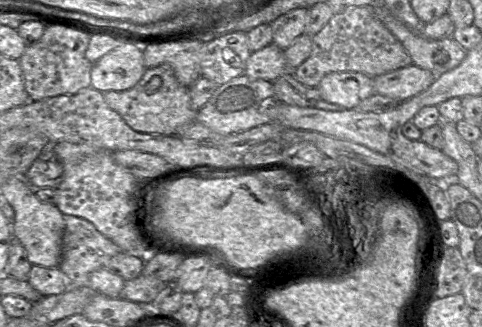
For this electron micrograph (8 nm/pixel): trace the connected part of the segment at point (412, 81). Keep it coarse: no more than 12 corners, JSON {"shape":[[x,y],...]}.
{"shape":[[412,64],[373,77],[374,93],[405,101],[435,79]]}

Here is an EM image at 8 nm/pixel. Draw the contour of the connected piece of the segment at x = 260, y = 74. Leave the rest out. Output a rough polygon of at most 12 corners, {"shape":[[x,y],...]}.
{"shape":[[275,44],[252,52],[245,75],[276,80],[288,69]]}

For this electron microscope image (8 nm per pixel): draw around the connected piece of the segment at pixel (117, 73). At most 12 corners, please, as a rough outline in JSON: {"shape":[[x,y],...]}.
{"shape":[[129,42],[91,70],[104,93],[134,87],[145,73],[143,48]]}

